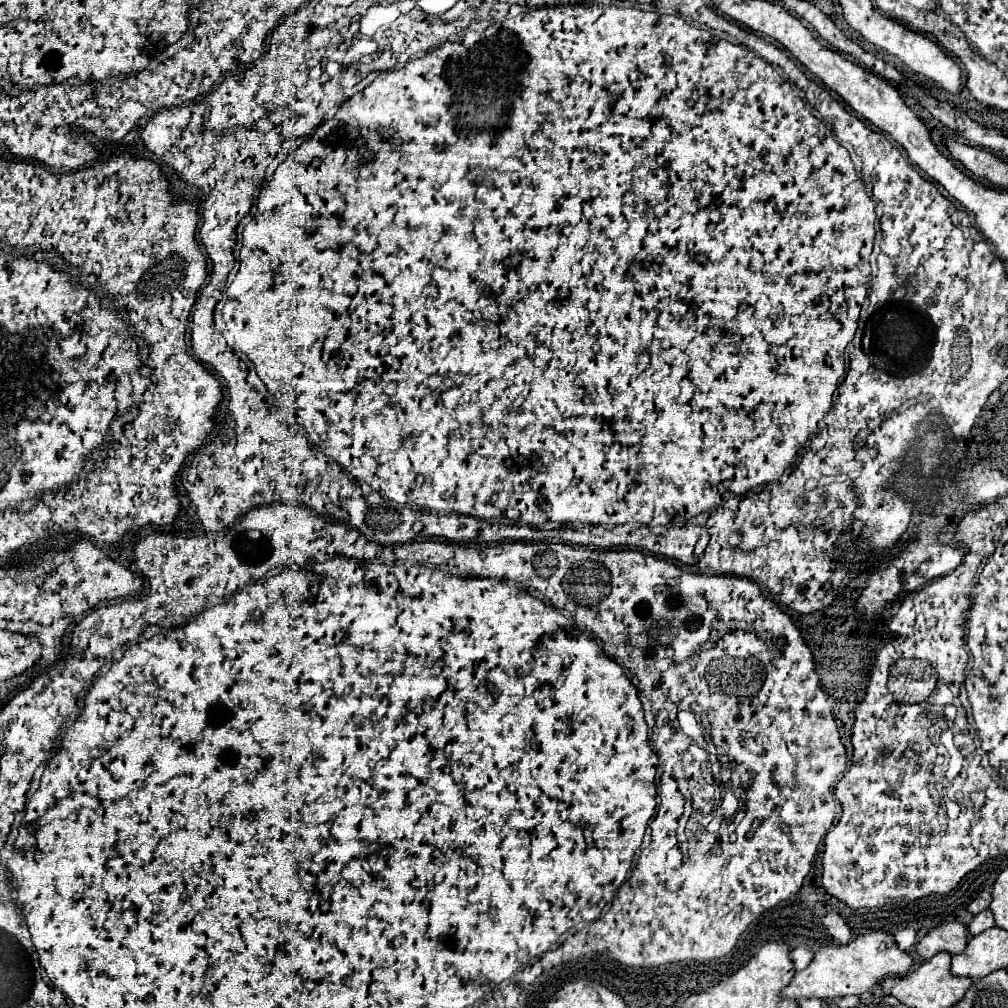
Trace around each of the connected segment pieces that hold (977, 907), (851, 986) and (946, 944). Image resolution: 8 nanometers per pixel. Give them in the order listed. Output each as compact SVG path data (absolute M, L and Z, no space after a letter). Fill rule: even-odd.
M982 890L982 892L970 902L968 910L970 910L972 914L978 914L978 912L986 910L986 908L990 906L990 902L992 902L992 892L990 892L990 890Z
M874 930L870 934L856 936L846 946L824 946L814 954L814 960L808 968L796 972L792 982L782 990L786 998L840 998L850 994L862 994L874 984L882 982L888 976L904 976L914 966L912 956L902 950L894 936L884 930Z
M946 922L930 930L916 946L922 960L930 960L934 954L948 950L950 954L960 954L968 942L968 926L962 922Z

